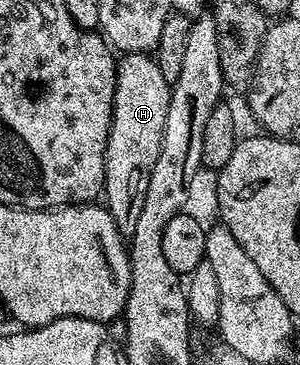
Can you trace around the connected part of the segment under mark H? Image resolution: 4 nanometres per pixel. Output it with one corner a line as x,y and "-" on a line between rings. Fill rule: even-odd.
128,53
117,62
112,124
104,158
102,199
110,217
114,217
114,225
118,225
121,235
125,237
134,233
138,216
142,214
142,205
146,202
146,185
150,185
150,173
154,173
154,161
158,161
158,153
162,149
162,133
166,133
166,112
170,109
171,96
172,84
162,77
162,69
158,69
151,54

